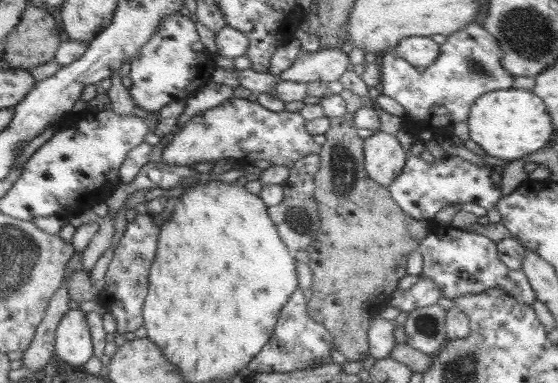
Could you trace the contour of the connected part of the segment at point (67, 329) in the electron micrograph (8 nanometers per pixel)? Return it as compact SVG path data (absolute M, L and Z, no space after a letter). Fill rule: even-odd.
M68 309L62 315L54 348L58 358L70 366L83 366L92 358L91 332L82 309Z

